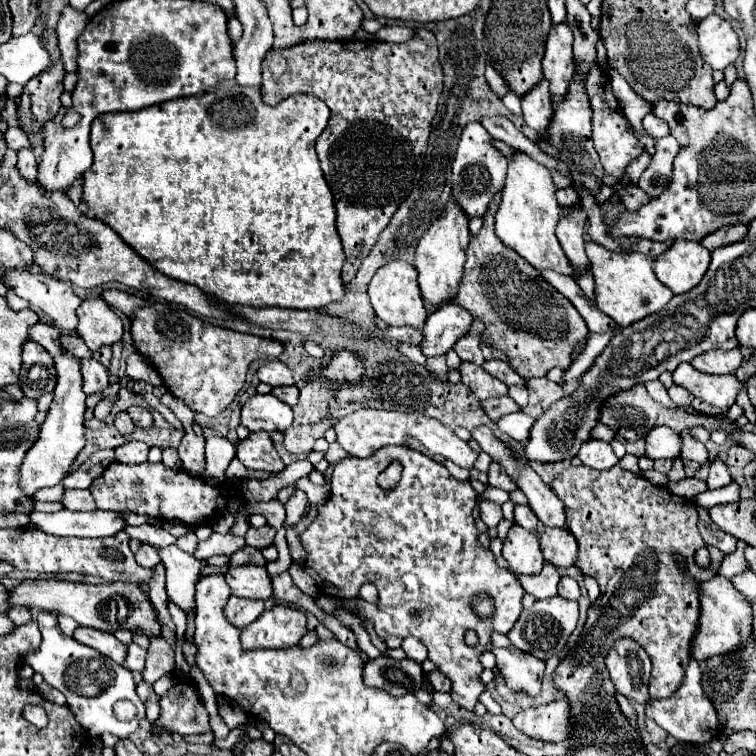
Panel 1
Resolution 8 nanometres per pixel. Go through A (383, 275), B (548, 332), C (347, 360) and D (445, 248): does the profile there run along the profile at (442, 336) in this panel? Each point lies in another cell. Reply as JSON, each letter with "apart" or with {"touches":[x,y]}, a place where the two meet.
{"A":{"touches":[425,320]},"B":{"touches":[464,308]},"C":"apart","D":{"touches":[440,307]}}

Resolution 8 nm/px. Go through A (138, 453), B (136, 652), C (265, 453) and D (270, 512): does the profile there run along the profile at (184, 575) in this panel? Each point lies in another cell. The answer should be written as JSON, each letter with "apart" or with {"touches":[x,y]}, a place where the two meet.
{"A":"apart","B":"apart","C":"apart","D":"apart"}

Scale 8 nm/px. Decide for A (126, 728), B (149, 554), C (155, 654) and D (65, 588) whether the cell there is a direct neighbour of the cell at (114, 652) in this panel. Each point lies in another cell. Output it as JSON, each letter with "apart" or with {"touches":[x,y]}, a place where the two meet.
{"A":{"touches":[97,651]},"B":"apart","C":"apart","D":{"touches":[96,629]}}

